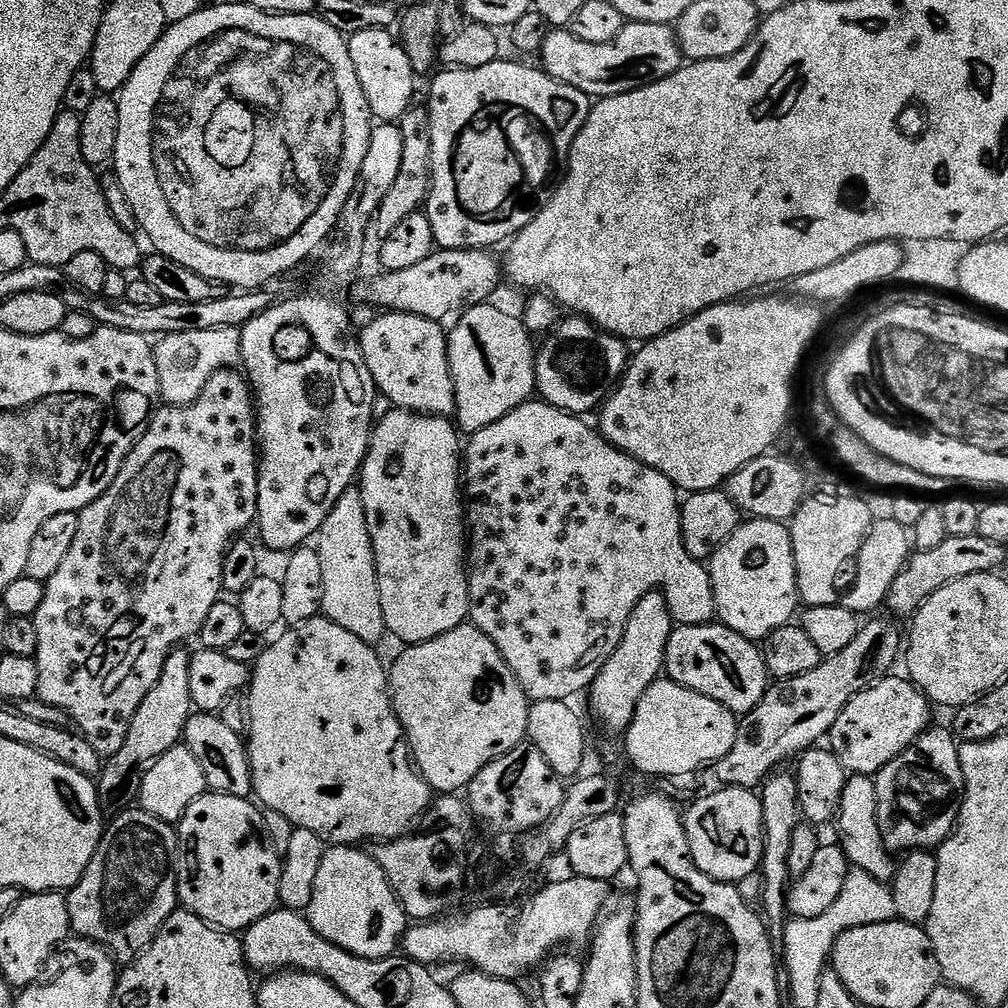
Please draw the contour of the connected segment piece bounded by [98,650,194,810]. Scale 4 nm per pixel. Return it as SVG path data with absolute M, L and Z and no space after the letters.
M177 650L169 654L166 658L166 666L162 666L162 674L158 678L158 682L154 682L150 694L146 694L146 698L142 698L142 706L138 706L138 710L130 722L130 730L126 734L126 742L122 742L122 750L118 750L118 754L107 757L98 777L98 791L105 809L124 810L135 805L144 775L150 770L150 766L154 766L154 762L158 758L162 758L162 754L166 754L166 750L177 747L181 743L188 717L194 711L194 705L190 698L191 661L191 655L187 651L184 653L184 650Z

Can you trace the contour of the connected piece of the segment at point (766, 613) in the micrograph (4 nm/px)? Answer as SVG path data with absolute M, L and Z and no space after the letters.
M749 519L730 534L730 538L710 558L712 593L716 599L716 616L719 623L742 634L747 640L763 642L769 634L782 626L793 623L792 616L801 607L796 581L796 563L792 534L787 523L779 520Z

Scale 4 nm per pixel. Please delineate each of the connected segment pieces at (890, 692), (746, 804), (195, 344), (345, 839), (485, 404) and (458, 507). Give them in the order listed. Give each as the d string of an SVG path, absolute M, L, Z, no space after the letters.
M894 675L884 676L853 697L833 724L830 748L849 773L875 777L891 760L905 755L930 727L933 709L928 697L911 679Z
M746 788L719 789L721 792L712 792L701 800L696 800L689 806L684 816L684 829L688 835L688 845L692 861L710 878L720 880L723 884L736 884L747 876L756 876L760 860L764 857L764 823L762 822L762 806L759 795Z
M211 328L159 337L154 351L163 403L168 406L194 404L216 372L235 369L240 364L240 334L238 328Z
M323 614L284 631L288 632L282 633L273 644L271 641L265 647L264 653L257 658L251 669L250 683L246 689L246 715L248 718L246 747L252 771L252 790L255 799L265 809L267 809L266 807L273 808L278 815L285 816L290 822L289 825L314 830L314 834L318 834L325 842L331 842L336 846L356 846L361 843L359 840L368 839L388 842L405 835L411 829L408 827L424 811L424 815L429 811L434 800L434 793L412 762L408 742L404 739L404 727L400 725L400 720L392 705L392 689L388 686L389 669L380 661L375 647L362 642L362 638L350 634L348 630L342 630L342 626L338 626L338 622L329 620Z
M485 302L467 309L447 333L448 372L452 376L454 412L456 408L454 420L464 434L481 432L486 430L486 426L494 426L494 422L506 418L510 410L527 404L536 392L533 337L519 315L511 316L494 305Z
M393 410L379 417L372 429L372 439L368 441L368 453L360 467L358 491L362 498L362 506L366 514L366 526L370 534L370 542L374 546L374 562L378 574L378 594L382 594L382 618L386 618L386 626L391 635L401 640L401 645L411 646L430 642L469 619L468 614L468 574L466 571L466 508L462 503L462 439L457 425L451 419L440 414L421 414Z

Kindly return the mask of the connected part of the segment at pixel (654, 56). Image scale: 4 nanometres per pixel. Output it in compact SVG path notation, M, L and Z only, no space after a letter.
M625 23L613 44L582 42L571 30L552 30L542 49L543 71L566 86L574 86L589 98L603 98L633 92L670 78L682 66L680 42L675 27L667 24Z

